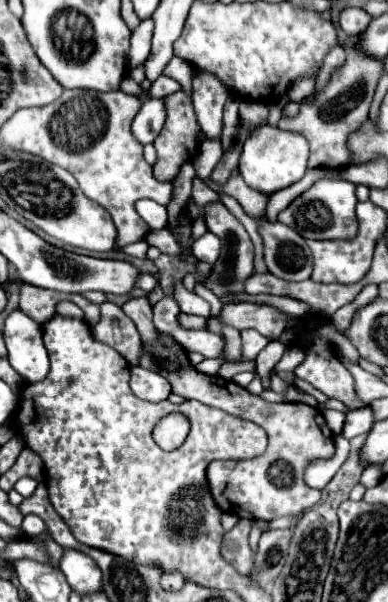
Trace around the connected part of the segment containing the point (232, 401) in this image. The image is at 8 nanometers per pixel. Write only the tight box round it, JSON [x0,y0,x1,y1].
[162,334,334,520]

